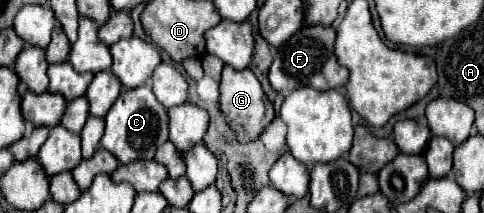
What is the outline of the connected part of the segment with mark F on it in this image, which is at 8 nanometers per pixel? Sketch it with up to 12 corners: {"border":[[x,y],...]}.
{"border":[[331,26],[283,42],[269,68],[273,90],[341,90],[349,78]]}

